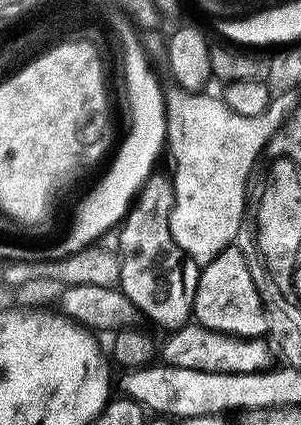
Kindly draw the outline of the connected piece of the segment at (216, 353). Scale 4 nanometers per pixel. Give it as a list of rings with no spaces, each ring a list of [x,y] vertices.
[[[195,322],[185,323],[169,332],[172,333],[159,345],[158,356],[163,363],[170,366],[182,366],[186,370],[212,371],[214,374],[254,374],[267,372],[274,364],[273,345],[268,345],[267,339],[264,338],[227,336],[224,332],[203,328]]]

